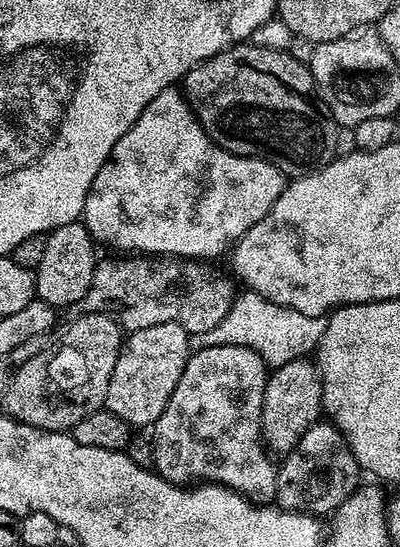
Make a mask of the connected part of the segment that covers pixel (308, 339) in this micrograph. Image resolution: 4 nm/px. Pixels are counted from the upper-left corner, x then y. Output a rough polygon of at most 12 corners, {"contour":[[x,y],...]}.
{"contour":[[251,292],[191,335],[193,347],[245,346],[275,368],[315,351],[327,317]]}

